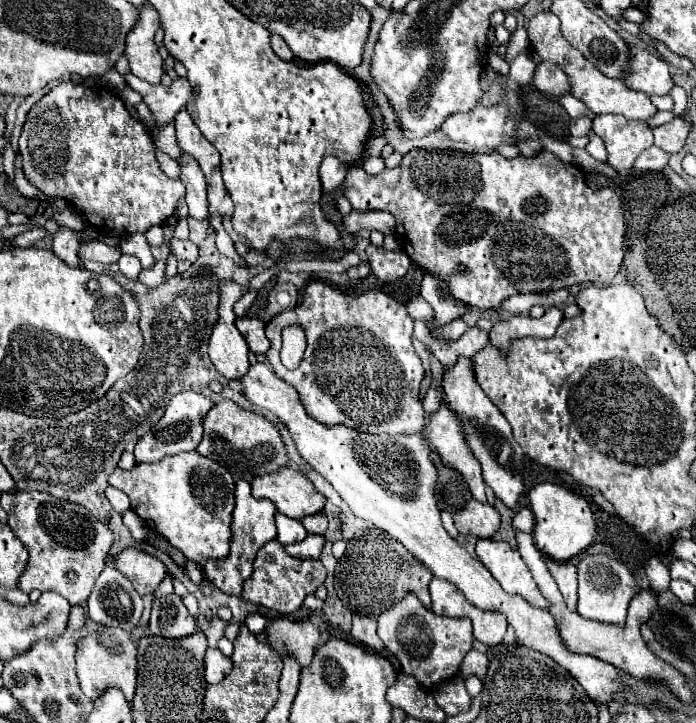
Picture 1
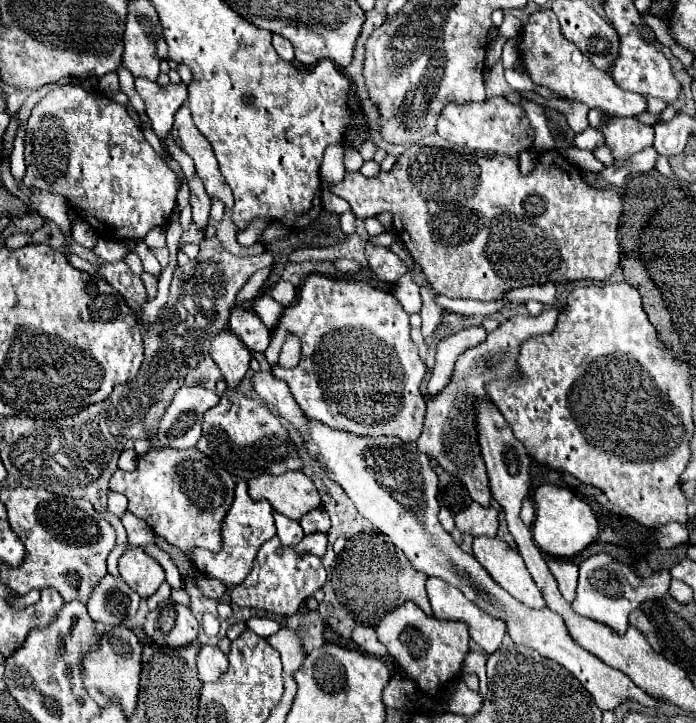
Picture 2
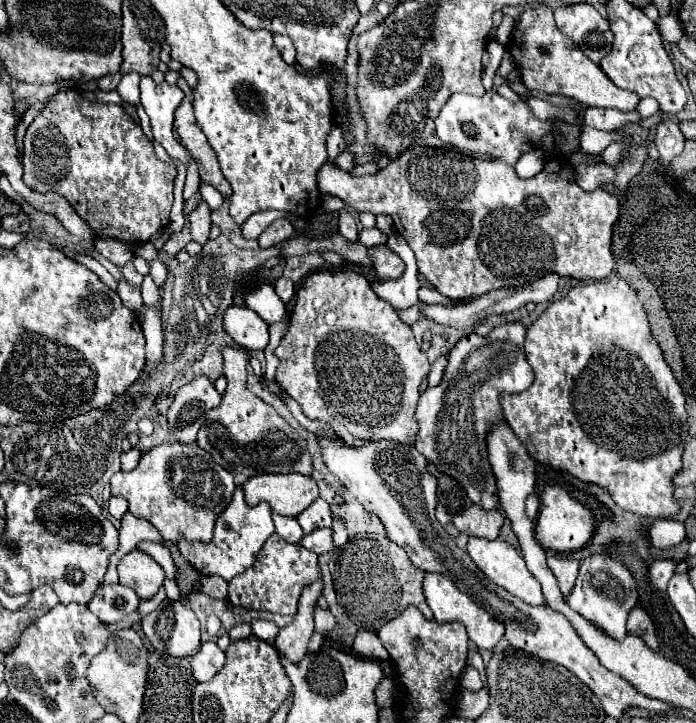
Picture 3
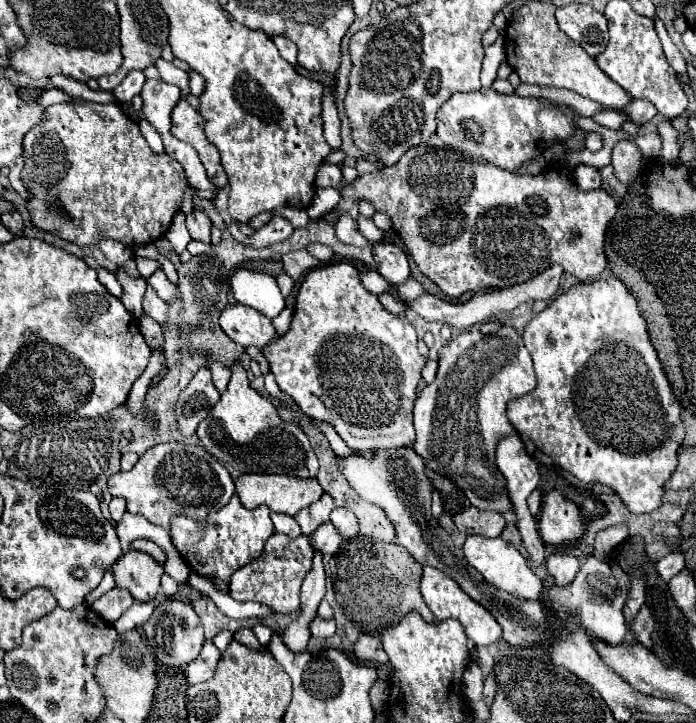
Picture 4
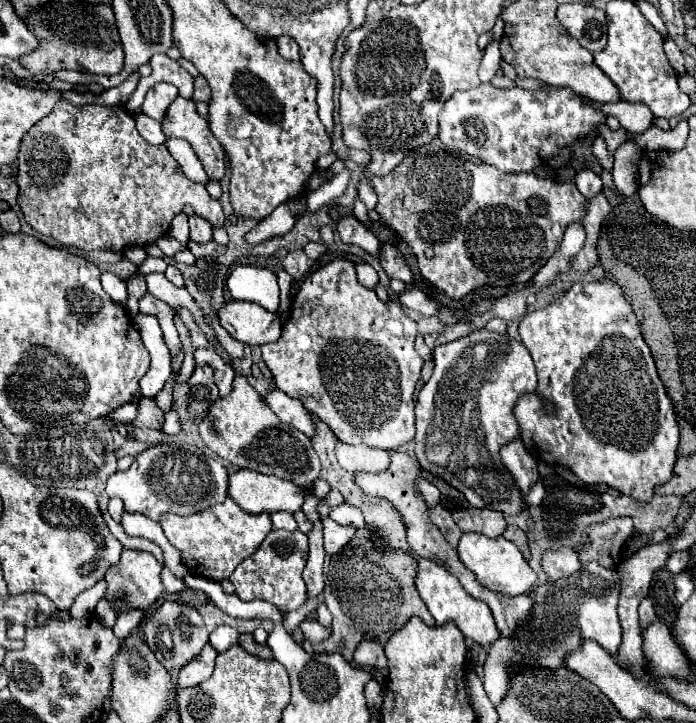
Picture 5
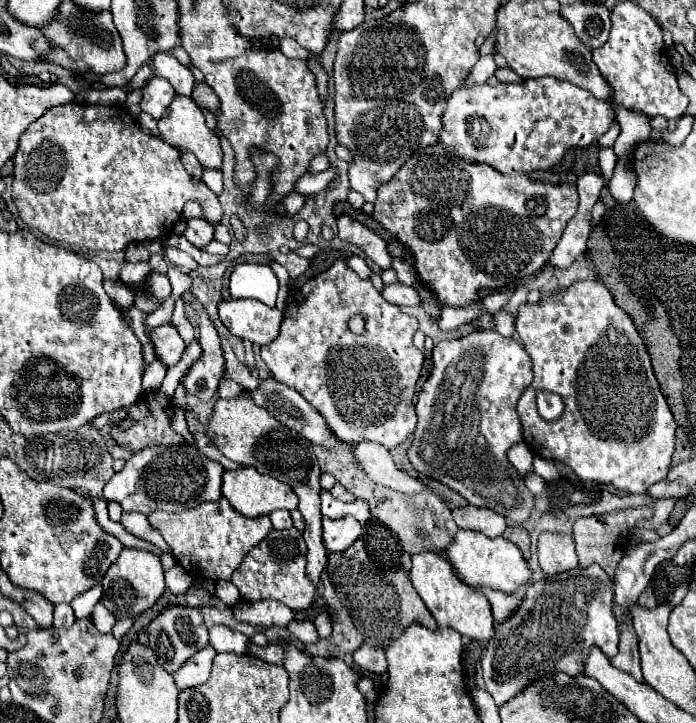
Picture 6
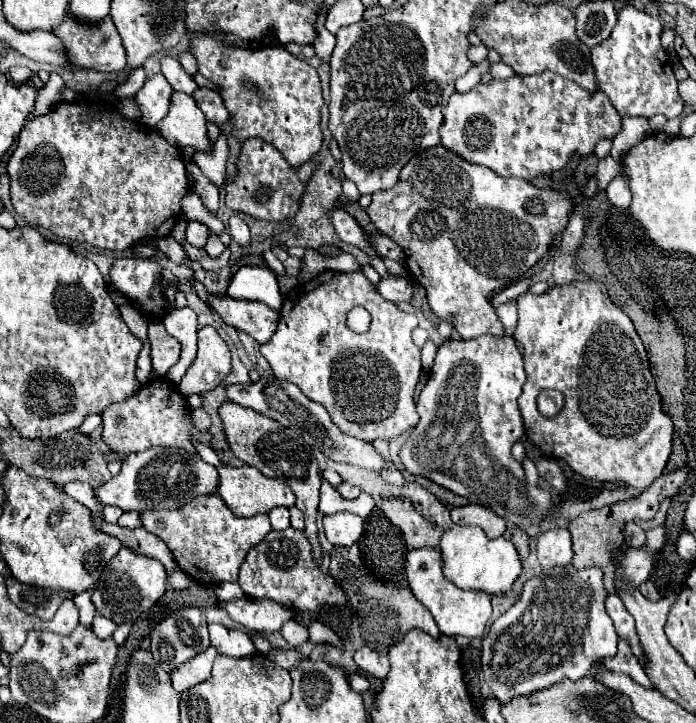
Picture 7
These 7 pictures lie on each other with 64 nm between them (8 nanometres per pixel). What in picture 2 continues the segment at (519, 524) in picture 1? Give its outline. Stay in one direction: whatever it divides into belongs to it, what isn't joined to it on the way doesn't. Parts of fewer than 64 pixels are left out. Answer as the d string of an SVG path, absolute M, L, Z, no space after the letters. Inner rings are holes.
M528 496L528 498L524 500L524 504L522 504L520 518L524 520L526 526L532 526L532 522L534 522L534 514L536 514L536 510L534 510L534 500Z

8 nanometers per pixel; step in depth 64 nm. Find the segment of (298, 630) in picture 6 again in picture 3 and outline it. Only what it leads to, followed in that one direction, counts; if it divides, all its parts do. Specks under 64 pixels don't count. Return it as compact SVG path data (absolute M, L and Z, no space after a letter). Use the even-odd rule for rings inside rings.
M316 608L316 614L314 614L314 630L320 632L320 634L328 634L336 628L336 622L332 620L332 614L322 610L322 608Z

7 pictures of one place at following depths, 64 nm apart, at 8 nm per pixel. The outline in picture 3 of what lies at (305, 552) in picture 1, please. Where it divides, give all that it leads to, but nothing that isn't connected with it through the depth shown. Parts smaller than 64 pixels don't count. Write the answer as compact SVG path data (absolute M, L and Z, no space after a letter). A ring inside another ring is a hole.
M320 528L316 532L310 532L302 538L300 542L302 546L314 550L318 556L320 554L328 554L330 550L334 550L334 540L332 540L332 530L330 528Z

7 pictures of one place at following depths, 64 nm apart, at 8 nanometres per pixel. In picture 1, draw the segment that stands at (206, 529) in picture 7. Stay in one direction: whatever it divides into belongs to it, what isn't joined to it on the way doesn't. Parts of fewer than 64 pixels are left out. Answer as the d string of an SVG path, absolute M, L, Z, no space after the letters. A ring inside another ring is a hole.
M244 478L236 482L236 506L232 512L232 544L230 552L224 560L210 560L202 566L204 574L226 594L240 596L242 582L252 574L252 562L256 552L270 540L276 538L276 524L274 524L276 506L270 500L256 500L250 490L250 482Z

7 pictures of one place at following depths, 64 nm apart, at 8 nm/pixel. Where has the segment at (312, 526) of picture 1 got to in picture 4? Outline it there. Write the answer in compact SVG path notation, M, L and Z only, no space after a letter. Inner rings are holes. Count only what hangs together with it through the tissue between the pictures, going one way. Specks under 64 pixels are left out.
M324 494L316 504L312 504L312 506L308 506L308 508L300 510L294 518L296 518L296 522L300 524L302 534L310 536L320 524L324 524L324 522L328 520L328 516L330 516L330 512L332 512L334 508L336 508L336 506L334 506L334 498L332 498L330 494Z

